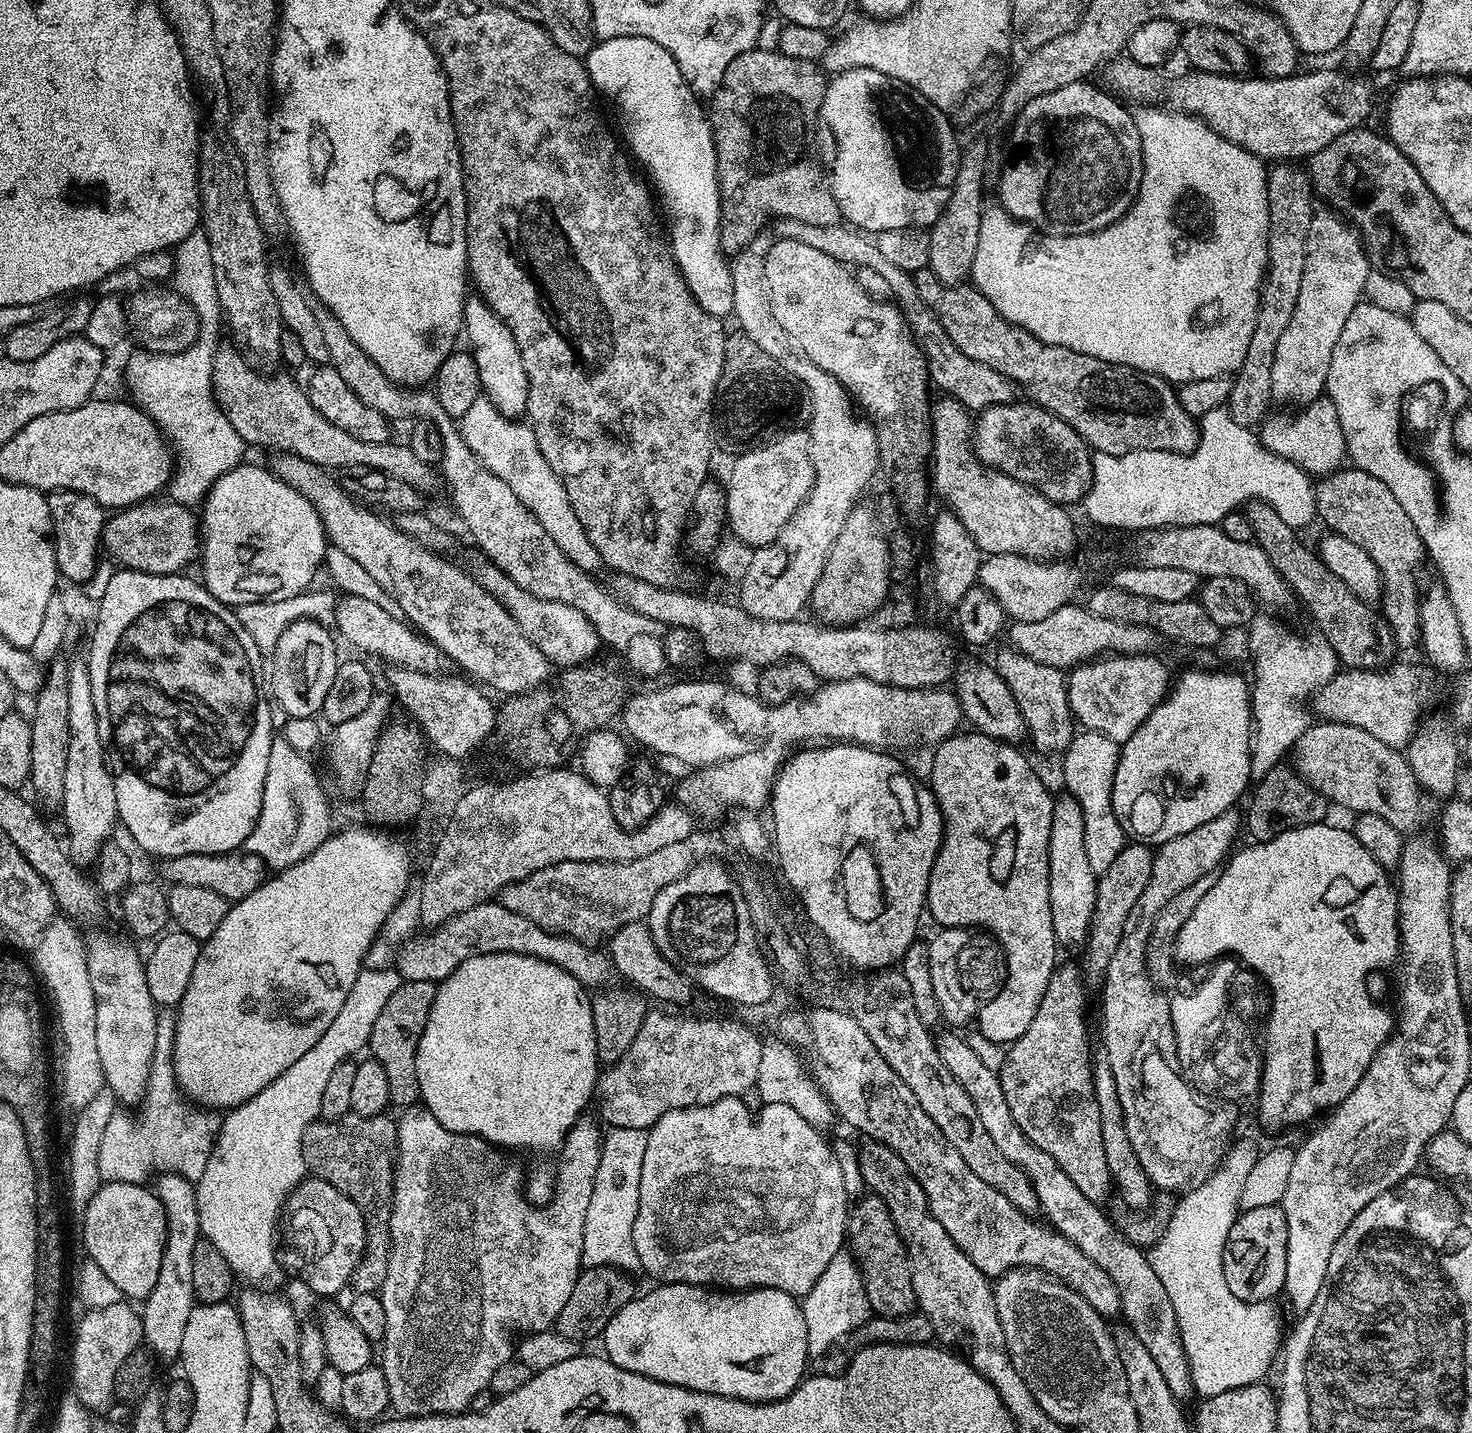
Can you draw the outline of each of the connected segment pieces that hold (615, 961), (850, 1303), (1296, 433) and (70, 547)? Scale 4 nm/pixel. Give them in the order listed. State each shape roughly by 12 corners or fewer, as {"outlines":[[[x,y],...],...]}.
{"outlines":[[[644,920],[606,941],[611,967],[645,997],[680,1004],[694,988]],[[851,1251],[802,1297],[809,1357],[874,1313]],[[1335,402],[1269,415],[1259,440],[1313,477],[1349,451]],[[49,492],[56,571],[87,585],[102,557],[106,510]]]}

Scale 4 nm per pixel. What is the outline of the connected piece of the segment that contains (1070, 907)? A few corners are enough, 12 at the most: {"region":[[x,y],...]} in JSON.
{"region":[[1052,801],[1050,918],[1057,945],[1083,945],[1092,927],[1082,806]]}

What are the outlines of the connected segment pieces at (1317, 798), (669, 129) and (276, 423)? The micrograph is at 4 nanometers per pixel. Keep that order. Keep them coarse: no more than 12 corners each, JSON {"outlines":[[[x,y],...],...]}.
{"outlines":[[[1281,762],[1251,789],[1256,842],[1329,819],[1330,801]],[[593,43],[593,89],[668,215],[692,297],[734,306],[712,122],[670,50]],[[217,347],[212,391],[245,445],[436,488],[407,443],[362,442],[288,376]]]}

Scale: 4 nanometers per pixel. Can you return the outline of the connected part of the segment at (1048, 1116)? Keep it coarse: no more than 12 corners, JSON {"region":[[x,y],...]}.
{"region":[[1060,966],[998,1075],[1038,1150],[1114,1185],[1080,980]]}

